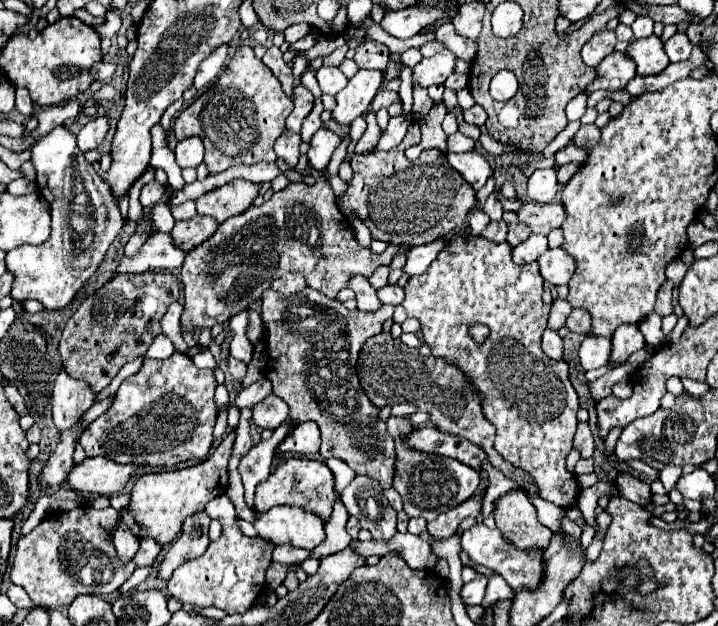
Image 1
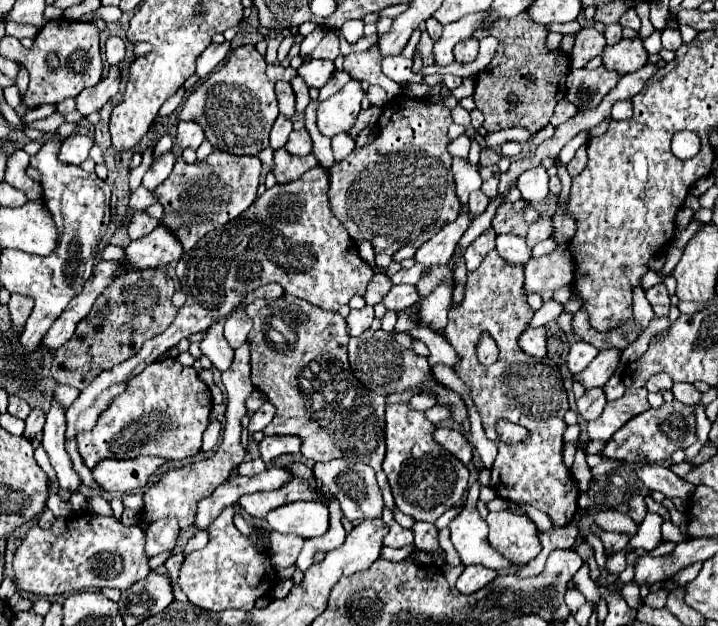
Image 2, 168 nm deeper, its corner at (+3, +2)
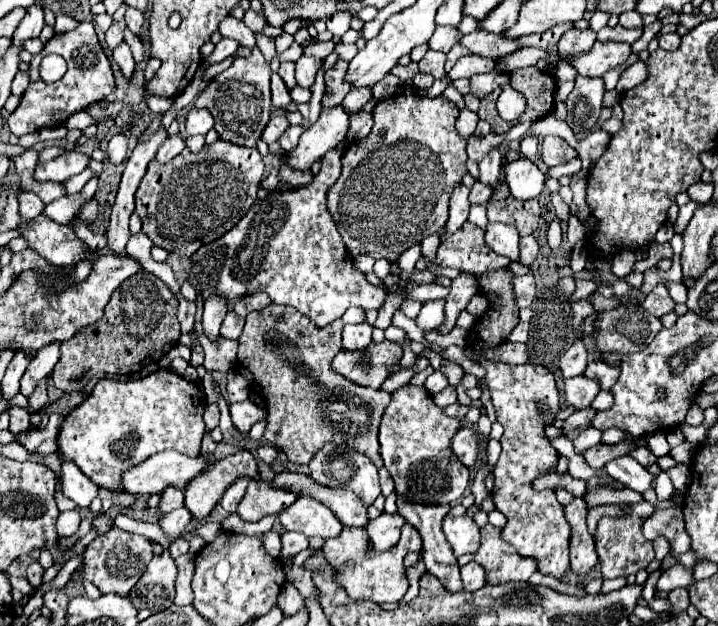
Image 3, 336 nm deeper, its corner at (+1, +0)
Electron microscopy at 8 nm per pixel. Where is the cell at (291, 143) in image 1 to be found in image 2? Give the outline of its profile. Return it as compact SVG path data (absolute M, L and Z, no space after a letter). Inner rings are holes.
M280 114L274 122L274 126L272 126L272 132L270 132L270 148L272 150L284 148L286 142L288 142L290 132L292 132L292 122Z

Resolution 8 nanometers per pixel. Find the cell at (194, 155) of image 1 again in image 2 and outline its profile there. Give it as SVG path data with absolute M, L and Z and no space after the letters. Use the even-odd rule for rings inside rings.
M178 122L178 134L176 134L176 146L180 150L192 148L198 150L198 146L204 142L204 130L196 126L196 122Z

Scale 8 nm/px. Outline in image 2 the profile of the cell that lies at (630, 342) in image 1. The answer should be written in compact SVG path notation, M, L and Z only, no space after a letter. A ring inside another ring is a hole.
M618 348L600 350L600 354L594 358L594 362L590 362L590 366L584 372L576 374L574 378L580 380L584 384L584 388L604 386L614 376L614 372L620 364L620 356L622 356L622 350L618 350Z

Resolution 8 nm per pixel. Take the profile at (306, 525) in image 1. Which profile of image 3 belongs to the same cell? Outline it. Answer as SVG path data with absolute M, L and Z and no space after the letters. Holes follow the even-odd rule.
M300 496L292 506L282 510L278 518L286 530L296 530L306 536L322 536L324 540L336 538L342 530L342 522L336 514L310 496Z

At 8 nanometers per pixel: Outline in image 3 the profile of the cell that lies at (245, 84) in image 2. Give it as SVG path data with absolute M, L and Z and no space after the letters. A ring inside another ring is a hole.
M254 48L248 58L236 56L232 66L218 74L202 94L198 94L194 106L212 112L216 120L214 128L222 140L238 146L256 146L262 128L266 128L266 120L270 120L270 62L258 48Z

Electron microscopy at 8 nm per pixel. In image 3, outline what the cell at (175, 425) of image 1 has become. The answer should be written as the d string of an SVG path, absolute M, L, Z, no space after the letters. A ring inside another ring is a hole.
M156 370L146 378L130 378L130 380L100 380L92 394L74 410L70 410L62 422L58 432L58 452L64 460L74 462L98 488L106 488L110 492L120 492L122 488L122 472L138 466L146 458L162 450L176 450L186 456L200 454L200 442L206 426L202 424L202 414L206 408L206 396L194 384L178 376L174 370Z

